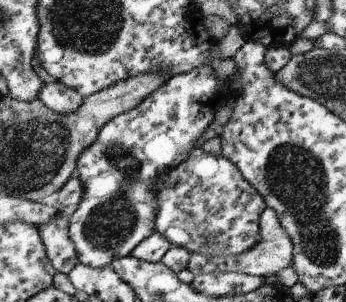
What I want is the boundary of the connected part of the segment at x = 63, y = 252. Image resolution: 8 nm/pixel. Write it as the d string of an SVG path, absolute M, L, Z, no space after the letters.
M69 211L65 216L54 218L52 222L38 225L52 266L64 274L68 274L74 266L78 266L78 254L68 234L68 223Z

